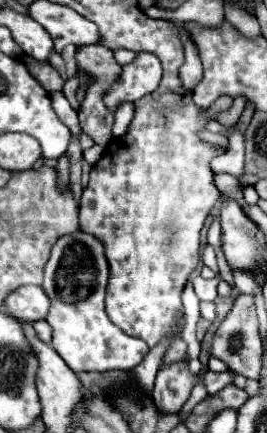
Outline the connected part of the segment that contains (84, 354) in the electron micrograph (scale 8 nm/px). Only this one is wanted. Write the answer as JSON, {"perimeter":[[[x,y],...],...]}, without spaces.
{"perimeter":[[[73,232],[61,236],[45,266],[43,288],[51,300],[47,322],[53,328],[53,348],[67,362],[73,372],[107,372],[135,368],[149,352],[149,346],[127,336],[105,314],[105,286],[109,278],[109,264],[105,248],[99,238],[87,232]]]}

